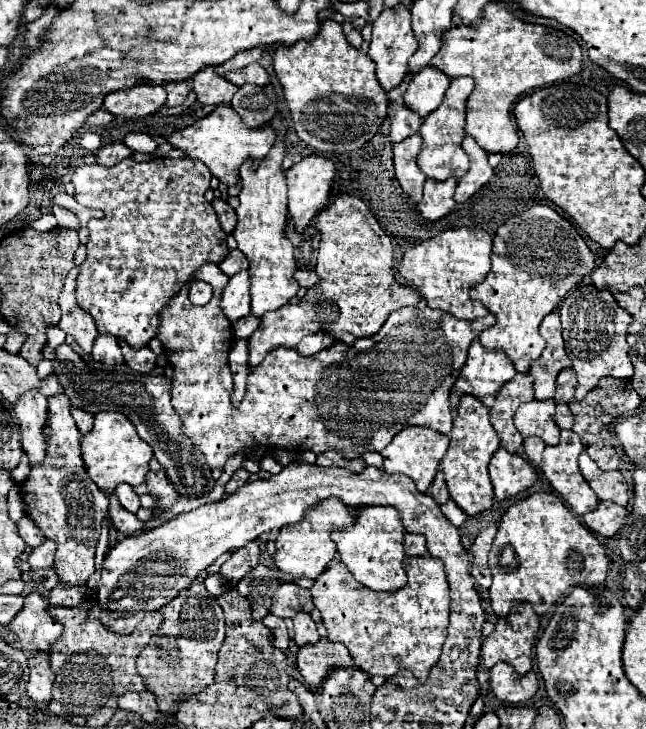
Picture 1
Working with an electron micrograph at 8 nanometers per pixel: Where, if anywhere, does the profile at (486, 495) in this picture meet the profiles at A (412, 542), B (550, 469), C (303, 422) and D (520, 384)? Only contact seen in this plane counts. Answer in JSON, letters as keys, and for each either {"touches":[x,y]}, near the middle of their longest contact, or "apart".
{"A":"apart","B":"apart","C":{"touches":[452,423]},"D":{"touches":[493,427]}}

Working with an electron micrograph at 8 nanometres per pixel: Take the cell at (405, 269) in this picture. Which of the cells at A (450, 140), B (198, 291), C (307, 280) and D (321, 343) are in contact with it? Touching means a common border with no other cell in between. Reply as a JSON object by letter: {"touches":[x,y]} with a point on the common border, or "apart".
{"A":"apart","B":"apart","C":"apart","D":"apart"}

